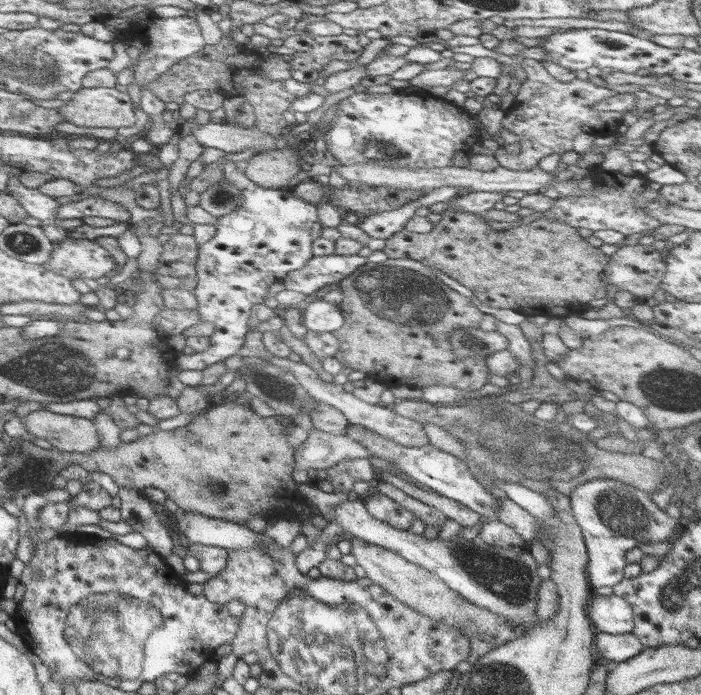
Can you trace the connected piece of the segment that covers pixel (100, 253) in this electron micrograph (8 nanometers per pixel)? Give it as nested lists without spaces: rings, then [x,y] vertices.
[[[67,238],[63,242],[53,241],[53,254],[43,266],[59,276],[95,279],[111,274],[115,260],[103,248],[77,250],[77,240]]]

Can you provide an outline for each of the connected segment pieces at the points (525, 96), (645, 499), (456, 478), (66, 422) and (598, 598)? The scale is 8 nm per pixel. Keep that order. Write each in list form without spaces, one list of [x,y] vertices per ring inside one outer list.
[[[523,59],[520,62],[520,67],[523,72],[525,72],[525,79],[521,81],[520,87],[517,90],[517,93],[514,96],[512,106],[508,107],[505,110],[505,116],[503,119],[501,119],[501,127],[513,132],[513,134],[516,134],[519,136],[519,149],[520,152],[518,155],[511,155],[511,156],[521,156],[521,159],[523,160],[523,164],[525,166],[521,166],[521,170],[529,170],[529,168],[533,168],[533,166],[536,166],[540,160],[542,160],[544,157],[547,157],[549,155],[552,155],[553,153],[557,153],[561,156],[561,154],[565,152],[569,152],[572,150],[572,140],[573,137],[581,132],[587,132],[587,134],[592,134],[594,137],[598,136],[612,136],[617,137],[617,127],[622,124],[621,122],[621,116],[623,114],[618,114],[615,111],[603,111],[603,114],[601,114],[600,110],[596,110],[594,108],[595,103],[599,103],[599,101],[602,101],[603,99],[613,96],[613,94],[617,93],[617,90],[607,90],[607,88],[599,88],[599,86],[593,86],[593,84],[589,84],[589,82],[583,82],[583,80],[571,80],[569,82],[560,82],[556,79],[553,79],[551,75],[545,71],[544,66],[541,65],[541,62],[533,60],[533,59]]]
[[[611,478],[583,482],[568,497],[569,511],[579,525],[586,546],[586,576],[593,590],[601,586],[612,588],[624,577],[627,550],[643,543],[671,541],[677,524],[684,524],[682,519],[675,520],[659,510],[645,492]]]
[[[363,428],[364,440],[363,447],[368,451],[370,456],[382,458],[391,461],[402,473],[419,482],[427,488],[431,488],[437,494],[455,500],[463,504],[469,510],[473,510],[479,516],[483,515],[487,519],[495,519],[495,510],[497,510],[497,499],[493,497],[487,489],[477,483],[474,476],[469,472],[463,460],[458,459],[455,455],[435,449],[433,446],[405,447],[394,444],[387,439],[379,437],[376,432],[371,432]]]
[[[39,409],[21,416],[29,439],[48,441],[51,447],[70,453],[86,453],[100,446],[97,430],[86,418],[53,414]]]
[[[596,595],[591,599],[586,618],[596,632],[619,635],[634,628],[633,613],[629,603],[615,595]]]

